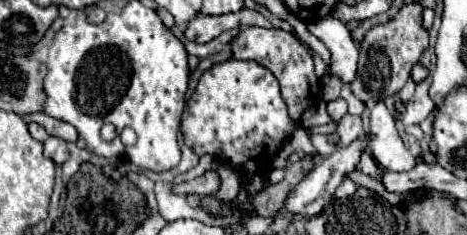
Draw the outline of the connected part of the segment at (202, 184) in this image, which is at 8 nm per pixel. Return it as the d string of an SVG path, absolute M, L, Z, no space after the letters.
M207 171L201 177L195 177L191 181L185 181L181 185L175 185L173 191L181 193L181 195L189 195L189 193L197 193L197 195L213 195L217 193L221 187L221 179L217 175L217 171Z

